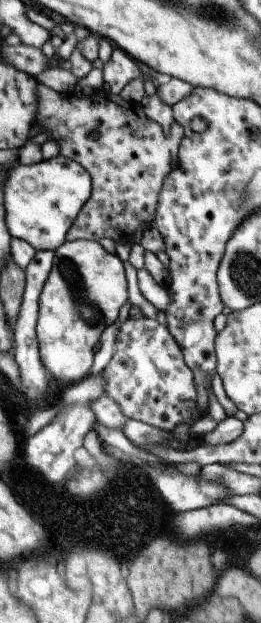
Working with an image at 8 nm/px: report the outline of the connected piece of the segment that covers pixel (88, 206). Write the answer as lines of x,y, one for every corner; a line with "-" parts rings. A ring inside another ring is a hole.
39,84
36,90
38,91
38,109
33,125
41,121
40,132
46,129
51,131
51,138
55,139
59,145
58,153
81,165
90,177
89,197
67,230
65,239
68,242
73,240
98,242
101,238
107,238
118,242
131,239
135,229
141,223
148,223
151,226
158,205
162,179
174,169
173,163
178,160
179,142
184,136
183,128
173,120
167,131
164,131
158,123
145,117
139,102
122,100
118,95
113,96
104,87
70,103
67,99
73,90
58,93
43,84
-
91,129
99,131
96,139
89,137

